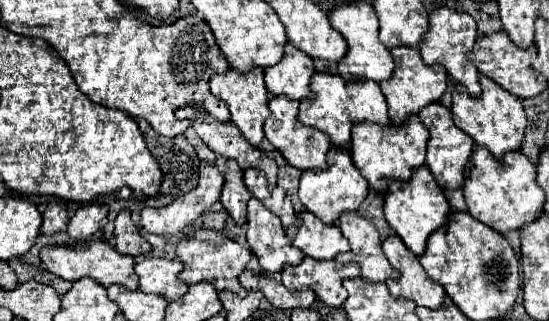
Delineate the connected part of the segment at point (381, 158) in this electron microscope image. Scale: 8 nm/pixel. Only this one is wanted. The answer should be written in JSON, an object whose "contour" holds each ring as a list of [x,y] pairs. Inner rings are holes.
{"contour":[[[410,117],[406,125],[374,125],[374,123],[356,123],[352,129],[352,143],[350,153],[354,165],[360,169],[364,179],[370,187],[374,187],[376,195],[380,199],[386,197],[390,181],[410,181],[412,169],[424,165],[426,155],[426,141],[428,141],[428,129],[420,123],[418,117]]]}

